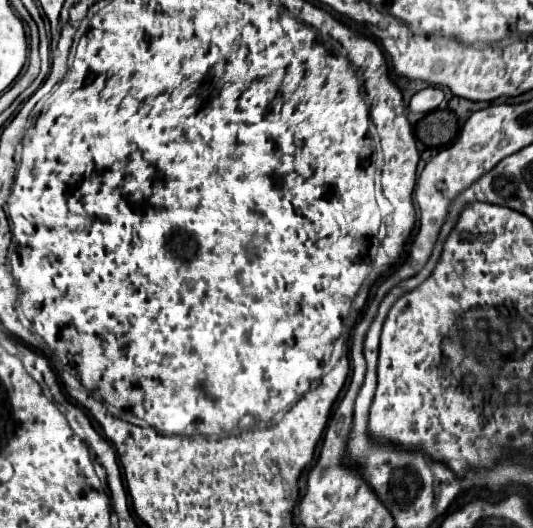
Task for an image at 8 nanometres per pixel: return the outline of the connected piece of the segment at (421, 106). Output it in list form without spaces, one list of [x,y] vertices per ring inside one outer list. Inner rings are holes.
[[[424,88],[420,92],[416,92],[410,100],[410,112],[422,112],[422,114],[428,114],[432,110],[436,110],[440,106],[440,102],[444,100],[444,92],[440,88]]]

